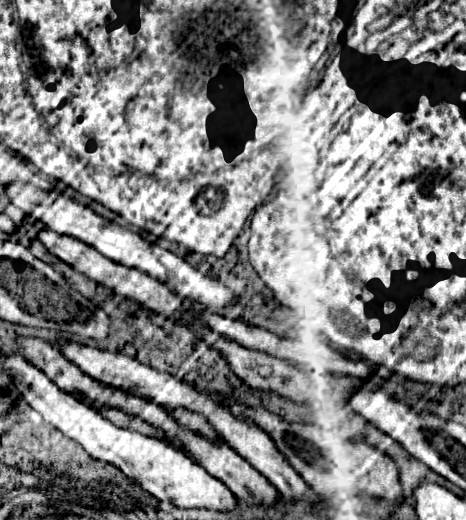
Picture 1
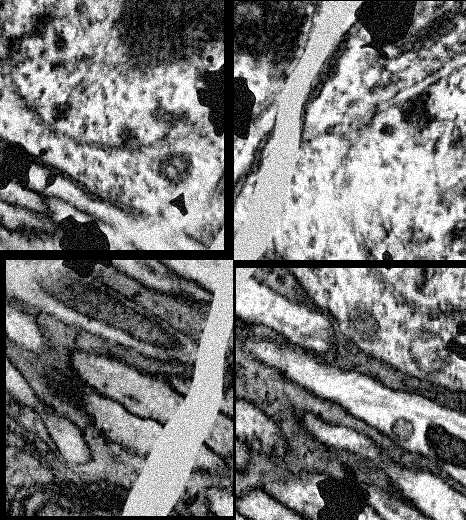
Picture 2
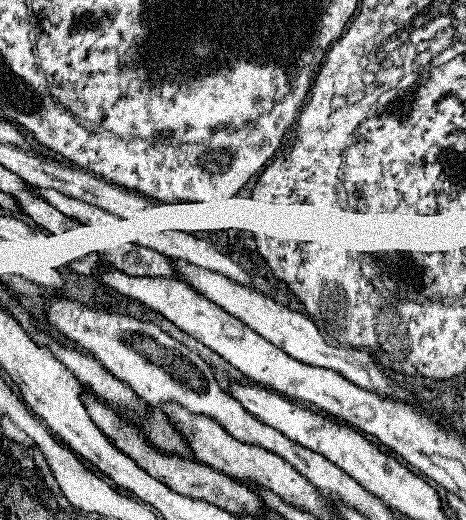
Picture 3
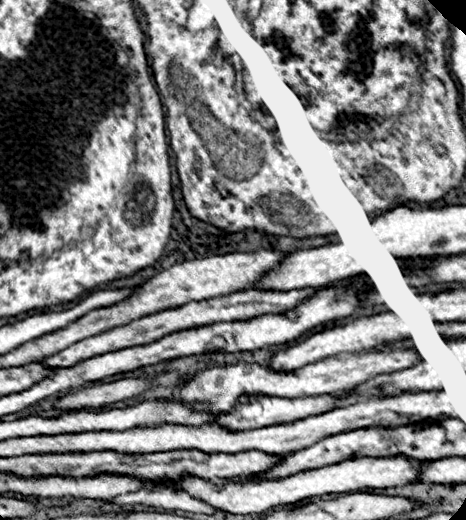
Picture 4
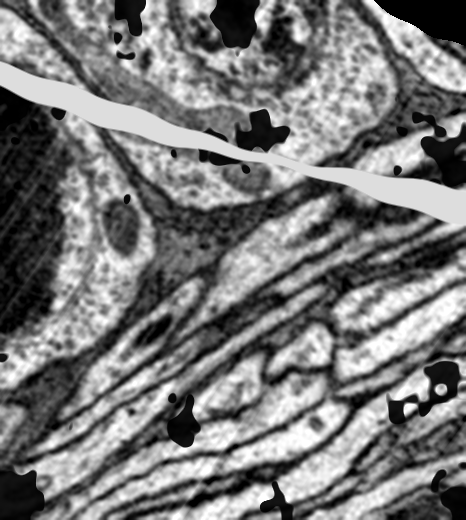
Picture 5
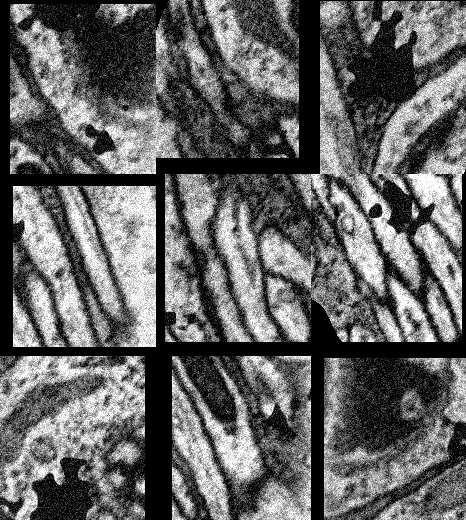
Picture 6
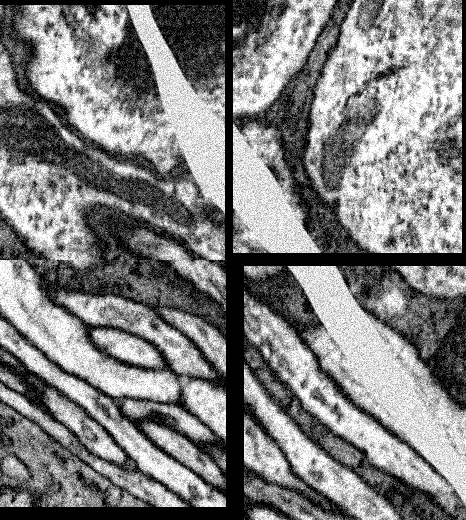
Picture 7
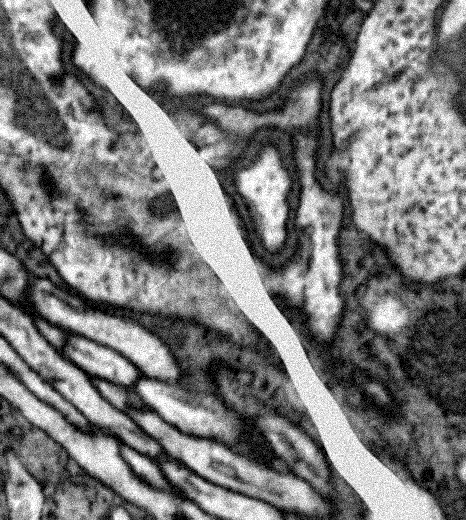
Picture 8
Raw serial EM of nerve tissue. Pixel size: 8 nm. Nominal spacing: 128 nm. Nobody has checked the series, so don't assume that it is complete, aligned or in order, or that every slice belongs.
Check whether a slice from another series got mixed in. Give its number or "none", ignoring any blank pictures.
none

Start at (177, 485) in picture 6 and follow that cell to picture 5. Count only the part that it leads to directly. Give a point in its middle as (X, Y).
(241, 386)

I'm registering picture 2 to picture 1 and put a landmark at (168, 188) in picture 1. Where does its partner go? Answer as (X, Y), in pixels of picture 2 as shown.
(130, 166)

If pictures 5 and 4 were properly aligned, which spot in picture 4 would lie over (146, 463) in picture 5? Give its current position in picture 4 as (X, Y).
(70, 421)

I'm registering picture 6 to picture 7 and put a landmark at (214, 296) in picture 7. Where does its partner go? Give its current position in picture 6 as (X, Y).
(226, 486)

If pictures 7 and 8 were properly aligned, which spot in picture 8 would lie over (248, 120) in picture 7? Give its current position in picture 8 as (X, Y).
(250, 126)

